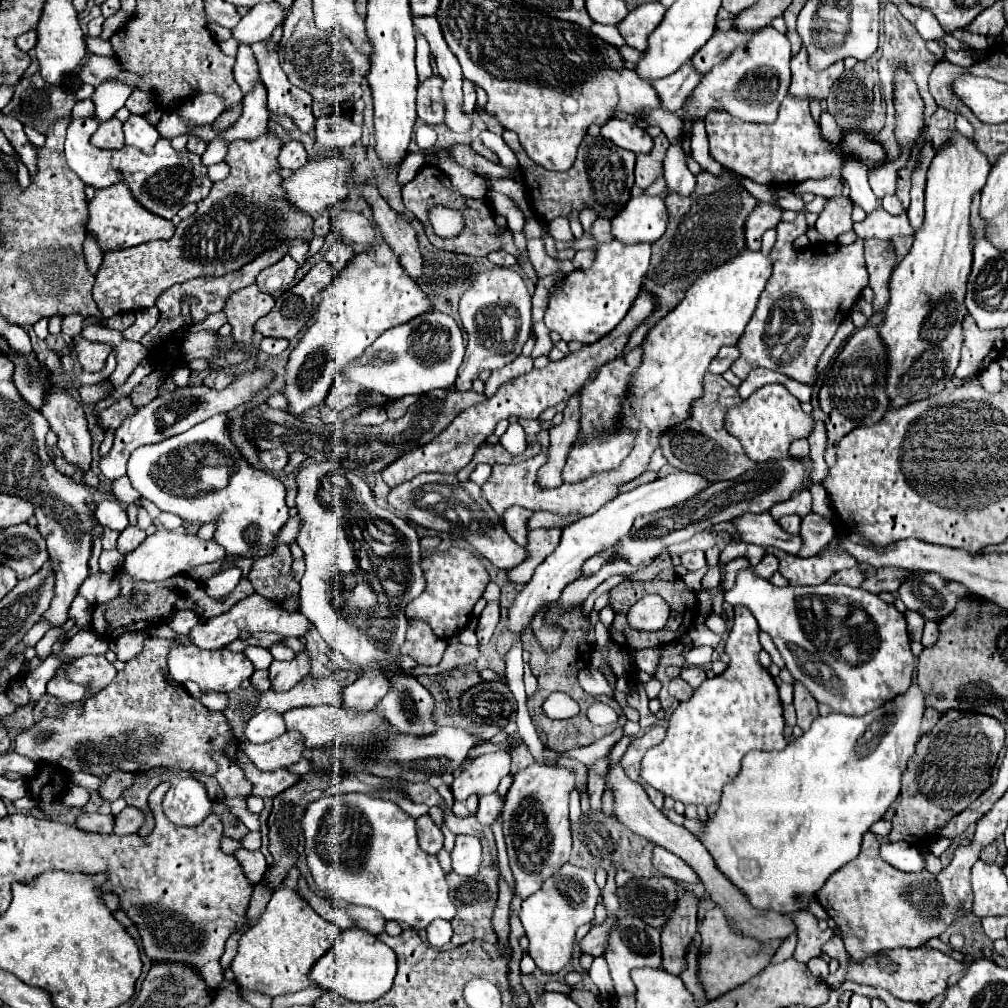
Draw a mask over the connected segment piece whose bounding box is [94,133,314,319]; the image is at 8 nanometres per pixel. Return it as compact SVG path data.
M268 133L262 139L256 141L234 141L230 143L226 163L230 165L230 175L214 183L210 195L198 203L198 209L192 217L182 219L180 225L176 225L176 233L168 241L150 241L142 243L130 249L114 249L104 253L102 265L96 275L94 283L94 301L100 309L102 319L110 319L124 311L140 311L154 305L156 297L172 287L174 283L184 283L194 277L222 277L228 271L238 271L250 259L256 259L264 251L284 243L284 241L310 241L314 235L314 219L302 211L298 211L290 201L286 199L286 191L282 191L282 177L278 167L278 153L282 143L276 137L270 137Z

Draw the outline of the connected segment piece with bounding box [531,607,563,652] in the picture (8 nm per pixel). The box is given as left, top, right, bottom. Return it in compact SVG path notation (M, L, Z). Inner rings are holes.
M542 607L538 615L533 617L531 627L536 631L536 638L540 641L541 646L547 651L555 651L562 640L563 629L558 625L544 625L544 613L548 607Z

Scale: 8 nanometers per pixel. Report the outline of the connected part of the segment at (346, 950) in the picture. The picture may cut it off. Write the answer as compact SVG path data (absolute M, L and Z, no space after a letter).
M354 927L338 935L334 945L314 963L308 977L322 991L336 991L348 1001L356 1001L356 1003L376 1001L392 987L392 981L396 977L394 957L396 955L388 945L380 943L374 935L366 933L364 929Z

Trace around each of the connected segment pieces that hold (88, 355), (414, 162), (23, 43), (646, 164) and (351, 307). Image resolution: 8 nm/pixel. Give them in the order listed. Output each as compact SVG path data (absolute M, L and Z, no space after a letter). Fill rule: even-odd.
M82 337L78 341L78 345L74 345L68 351L76 351L78 361L84 371L102 371L106 367L106 357L108 357L110 349L112 347L108 343L96 343L96 341Z
M411 153L409 155L406 156L397 173L397 183L400 187L411 181L425 165L425 154Z
M30 31L30 33L24 33L24 35L20 35L18 39L18 47L22 49L22 51L32 51L34 47L36 47L36 31Z
M648 127L648 135L652 137L654 147L648 151L648 155L636 157L636 185L642 189L650 187L654 179L662 175L662 159L670 147L670 141L658 127Z
M386 243L356 255L350 265L334 277L326 291L322 291L316 323L290 353L282 389L288 401L288 413L302 417L304 411L322 405L340 371L360 359L366 347L386 329L402 325L426 311L432 311L430 301L402 269L398 257Z

